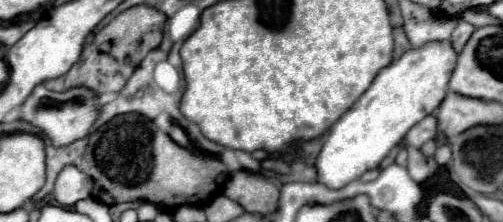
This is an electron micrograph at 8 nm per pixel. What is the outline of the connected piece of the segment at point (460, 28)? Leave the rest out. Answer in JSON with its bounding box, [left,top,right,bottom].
[450,22,474,52]

